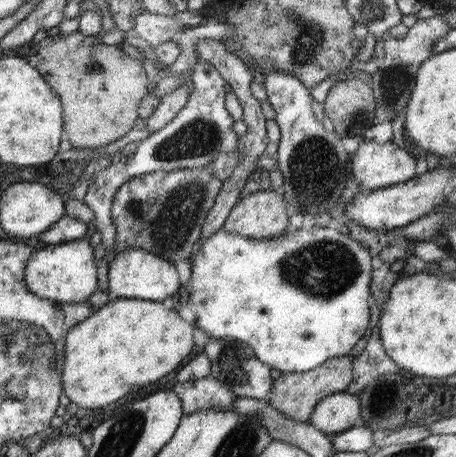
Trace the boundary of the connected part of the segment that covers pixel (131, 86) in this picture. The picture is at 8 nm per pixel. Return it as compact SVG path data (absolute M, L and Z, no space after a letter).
M76 30L66 34L65 37L57 37L47 46L41 47L37 57L37 67L55 88L61 103L64 103L66 137L73 148L104 147L133 129L135 121L139 119L140 113L137 113L137 109L140 109L139 101L143 101L149 95L150 81L147 81L148 73L143 71L144 65L141 65L141 61L125 54L120 45L97 43L93 36L86 36L83 32Z

